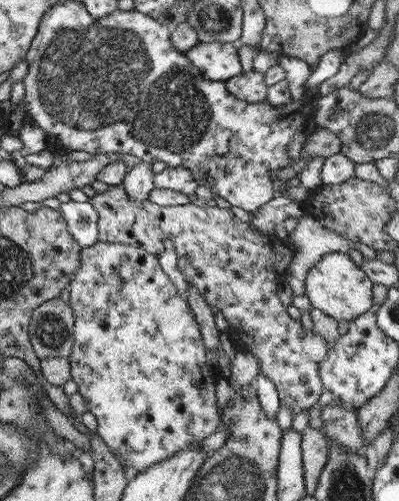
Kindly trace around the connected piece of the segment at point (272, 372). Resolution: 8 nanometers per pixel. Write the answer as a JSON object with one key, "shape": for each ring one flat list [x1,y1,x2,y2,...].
{"shape":[[117,184,116,186,109,186,109,188,103,193,95,193,93,198,88,198,88,202,91,203,91,207,95,209,95,214,97,215,97,237,96,242,102,243,119,243,120,245,129,245,130,247,135,247,136,249,141,249,144,253,150,254,151,256,157,256,161,252,164,251,163,241,167,239,167,241,171,241,173,243,173,249,175,250,175,255,177,256,177,269,183,275,183,280,189,283,198,293,199,296,207,303,209,307,215,307,215,309,219,309,225,321,228,323,228,333,233,337,233,341,236,345,240,347,240,350,243,352,250,353,253,358,257,359,257,363,259,363,259,372,261,375,264,375,271,381,273,385,275,385,275,391,277,391,279,405,285,405,289,411,291,411,291,415,297,415,299,411,303,411,303,409,309,409,313,404,317,402,319,395,322,393,322,385,321,378,319,378,318,370,319,363,326,357,327,352,327,342,325,342,325,338,319,334,315,334,311,329,305,329,301,326,301,322,297,320,293,320,285,310,285,306,281,304,277,296,277,285,283,283,285,279,285,275,281,275,281,273,285,273,287,269,284,269,283,266,275,266,275,251,273,251,273,247,271,247,271,243,275,243,275,239,271,239,266,234,260,233,256,231,249,223,243,223,240,221,231,211,228,209,222,209,217,206,209,207,209,206,197,206,191,203,187,203,185,205,178,206,167,206,161,207,149,200,143,200,141,202,135,202,131,200,129,194,125,192,125,188,121,184]]}

